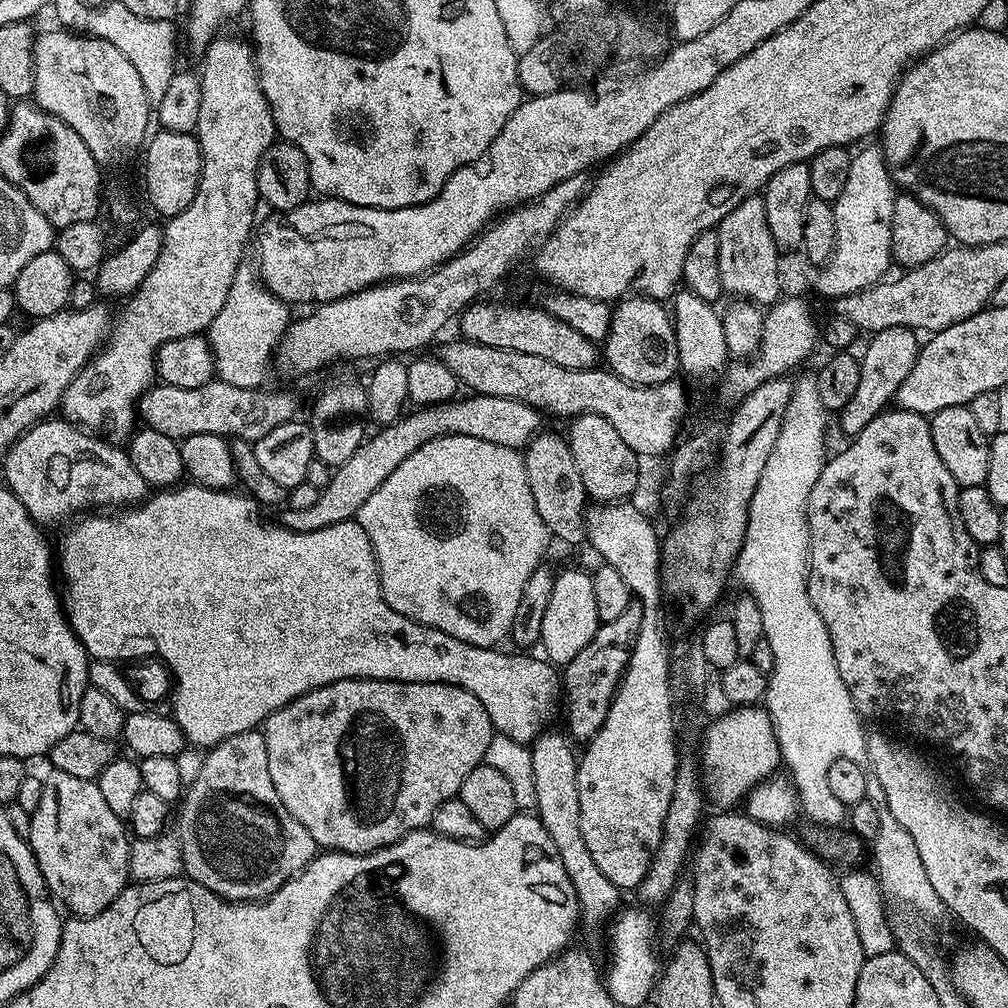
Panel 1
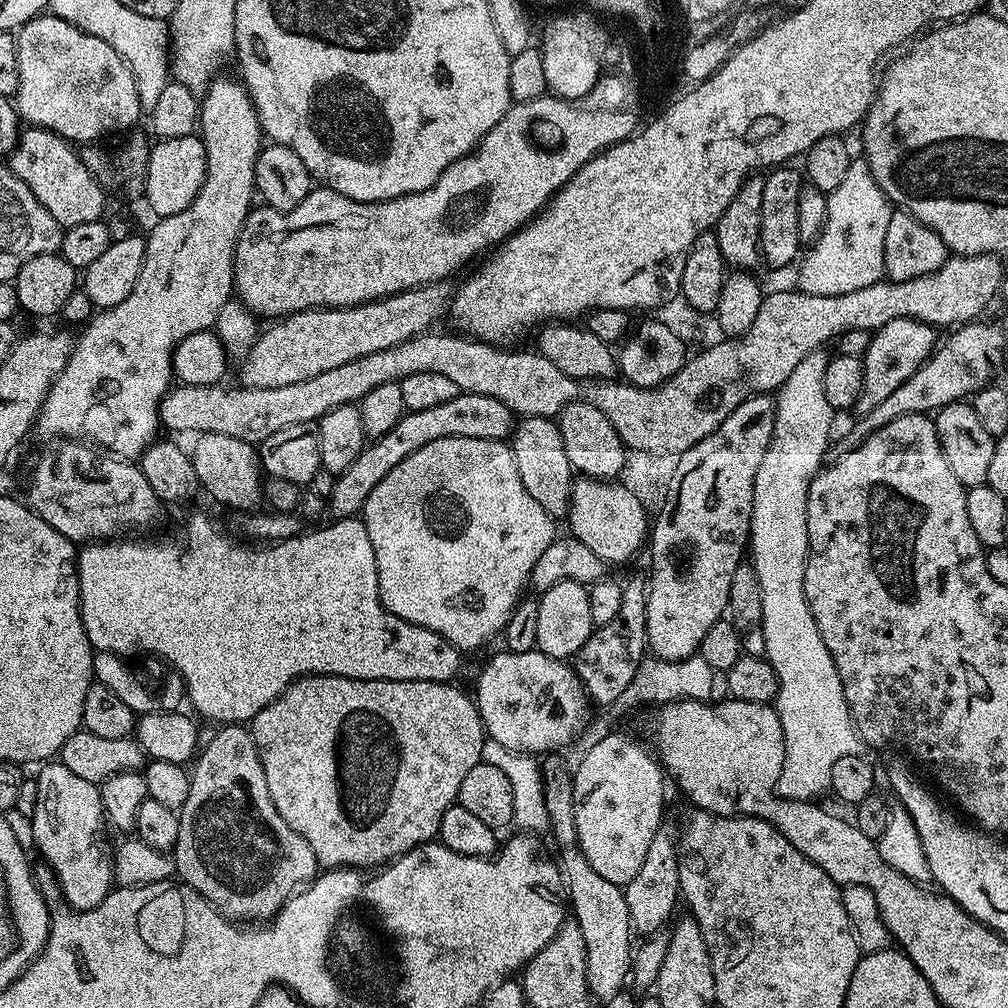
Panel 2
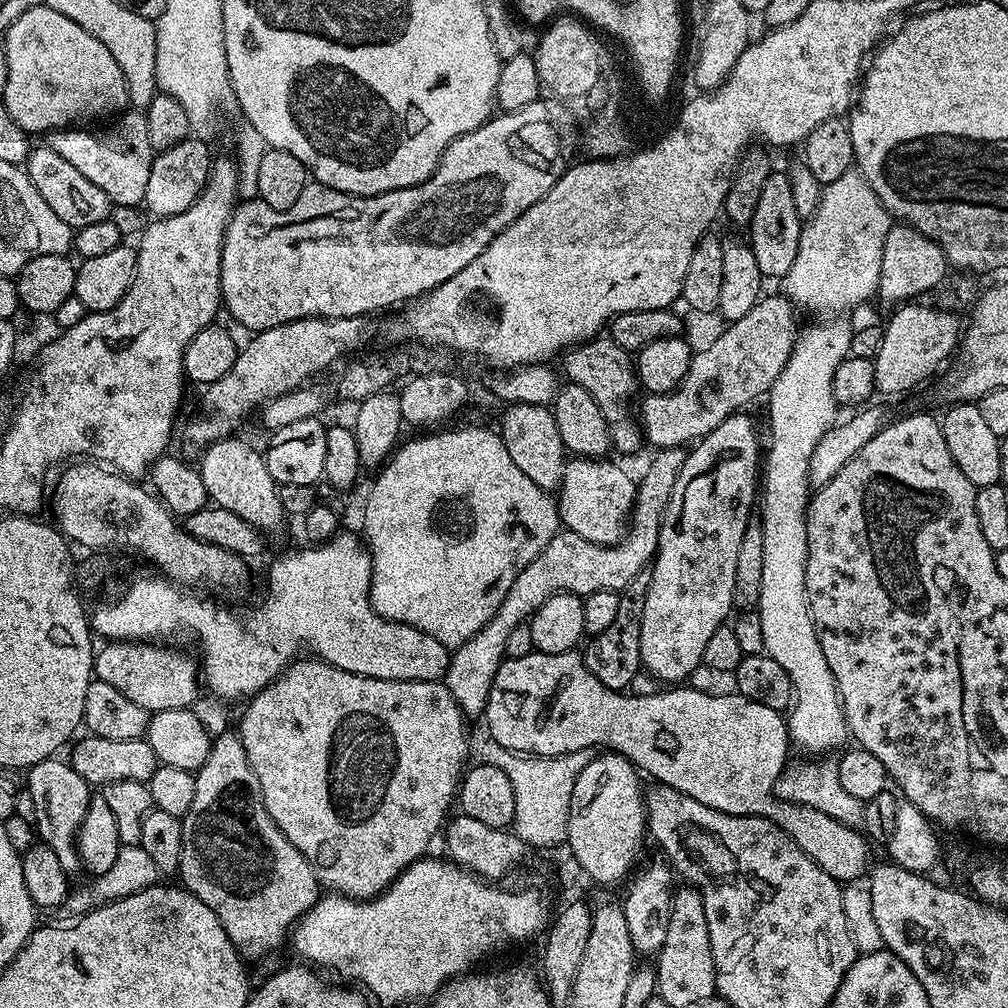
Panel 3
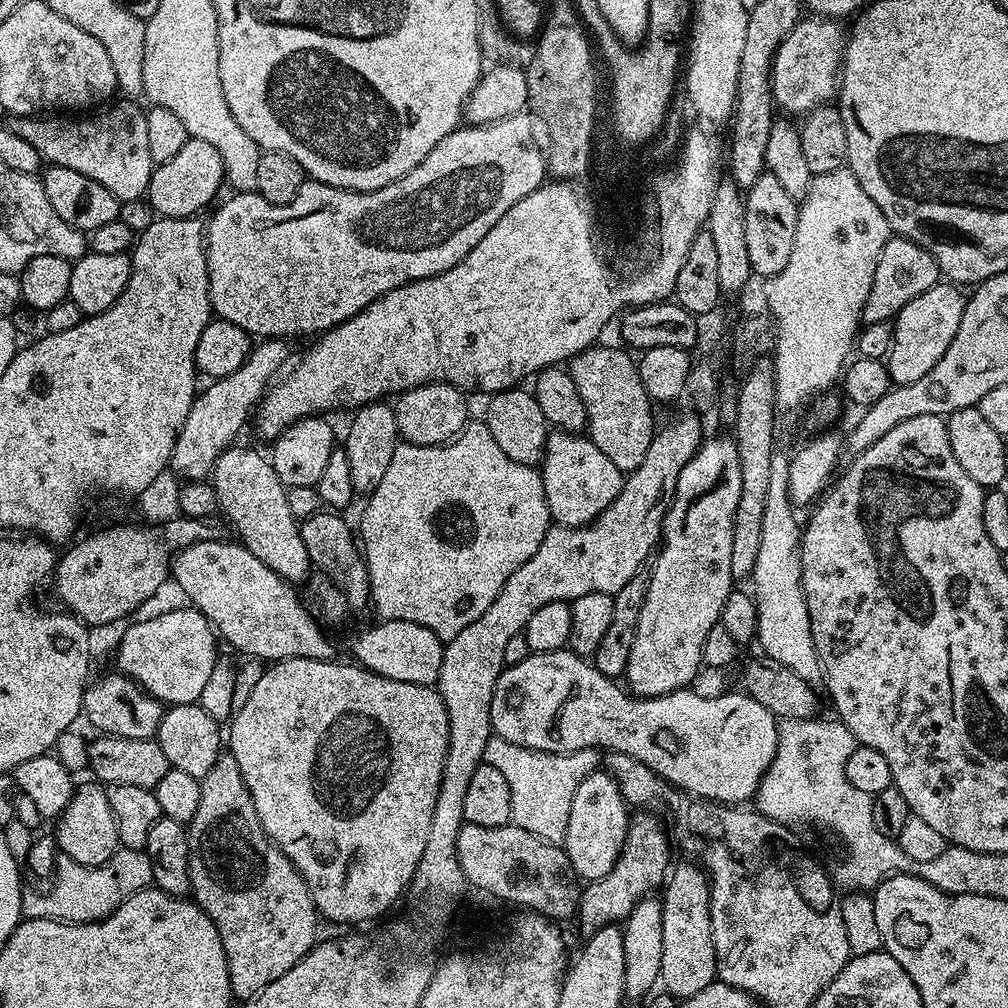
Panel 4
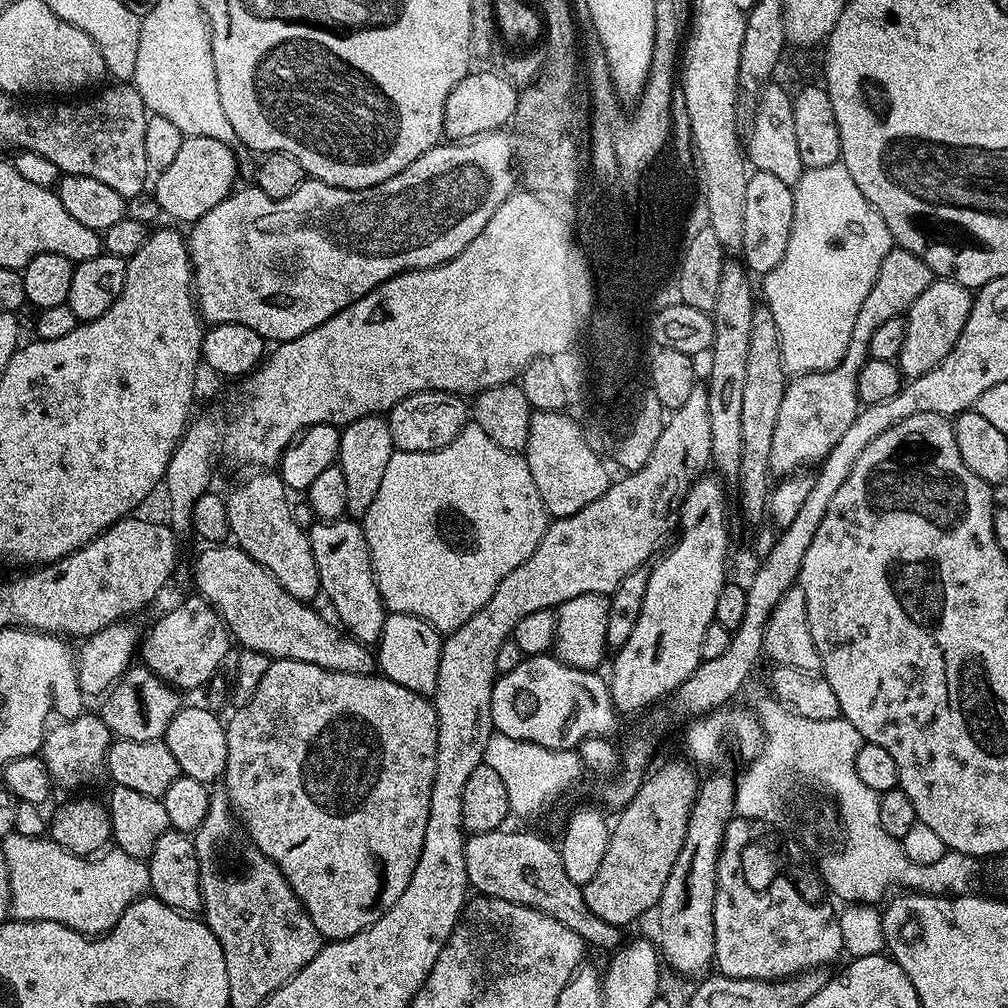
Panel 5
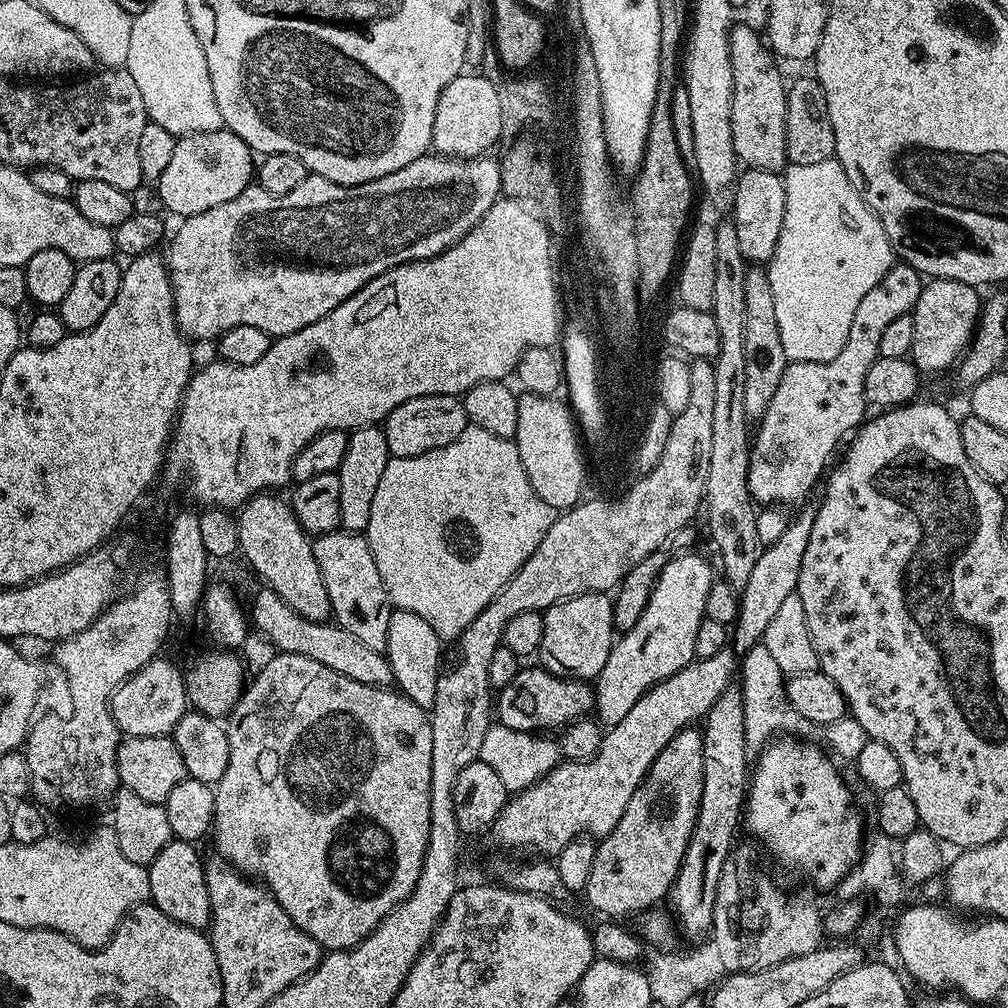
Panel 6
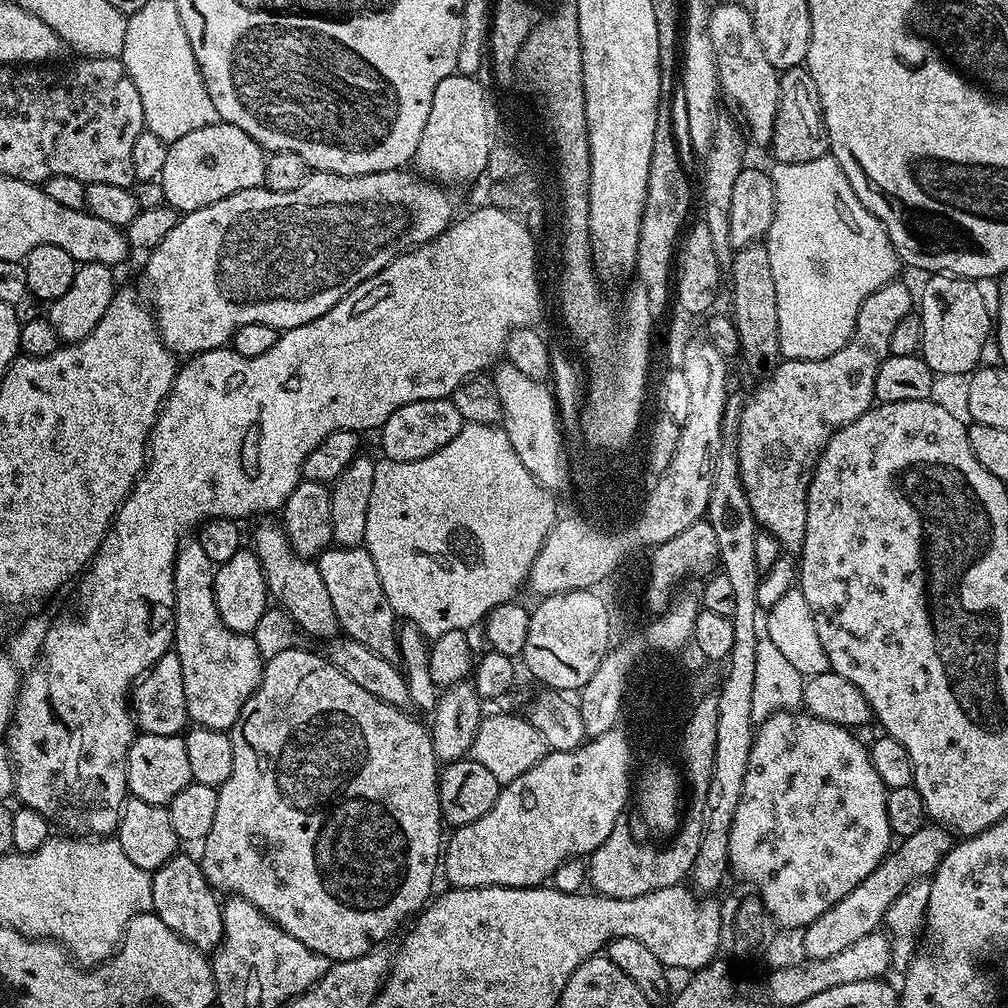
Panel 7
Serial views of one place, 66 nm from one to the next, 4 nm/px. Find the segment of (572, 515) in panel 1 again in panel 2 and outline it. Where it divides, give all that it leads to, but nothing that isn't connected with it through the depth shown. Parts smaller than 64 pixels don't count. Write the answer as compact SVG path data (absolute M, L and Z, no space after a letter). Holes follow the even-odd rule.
M525 416L515 421L510 433L510 447L514 454L514 466L518 466L518 478L530 493L530 498L542 506L549 516L560 518L568 511L572 500L574 469L566 458L566 446L562 446L559 423L547 416Z

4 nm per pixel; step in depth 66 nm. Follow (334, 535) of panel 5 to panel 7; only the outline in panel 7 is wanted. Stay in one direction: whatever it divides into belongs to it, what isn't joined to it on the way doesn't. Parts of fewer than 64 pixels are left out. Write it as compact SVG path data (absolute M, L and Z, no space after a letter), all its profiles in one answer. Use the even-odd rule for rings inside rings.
M329 546L320 553L315 566L322 574L330 602L334 602L334 614L338 614L343 635L349 640L362 642L362 646L374 650L374 654L395 661L398 656L398 624L386 598L386 590L382 590L382 578L378 578L374 558L370 558L367 548Z

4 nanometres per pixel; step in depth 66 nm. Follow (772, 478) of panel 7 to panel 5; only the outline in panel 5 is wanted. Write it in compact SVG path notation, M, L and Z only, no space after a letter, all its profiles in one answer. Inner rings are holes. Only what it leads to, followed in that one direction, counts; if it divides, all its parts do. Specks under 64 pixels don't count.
M893 247L882 258L878 278L870 294L858 309L858 319L854 322L854 334L850 334L850 346L846 354L834 366L825 372L806 372L796 374L789 379L782 394L782 406L778 410L778 422L774 422L774 438L770 438L769 473L776 478L791 476L793 472L819 465L821 460L834 450L838 438L850 427L850 422L859 414L862 407L858 398L858 374L869 360L870 338L890 318L904 316L908 307L930 286L934 274L922 258L914 258L910 250Z

